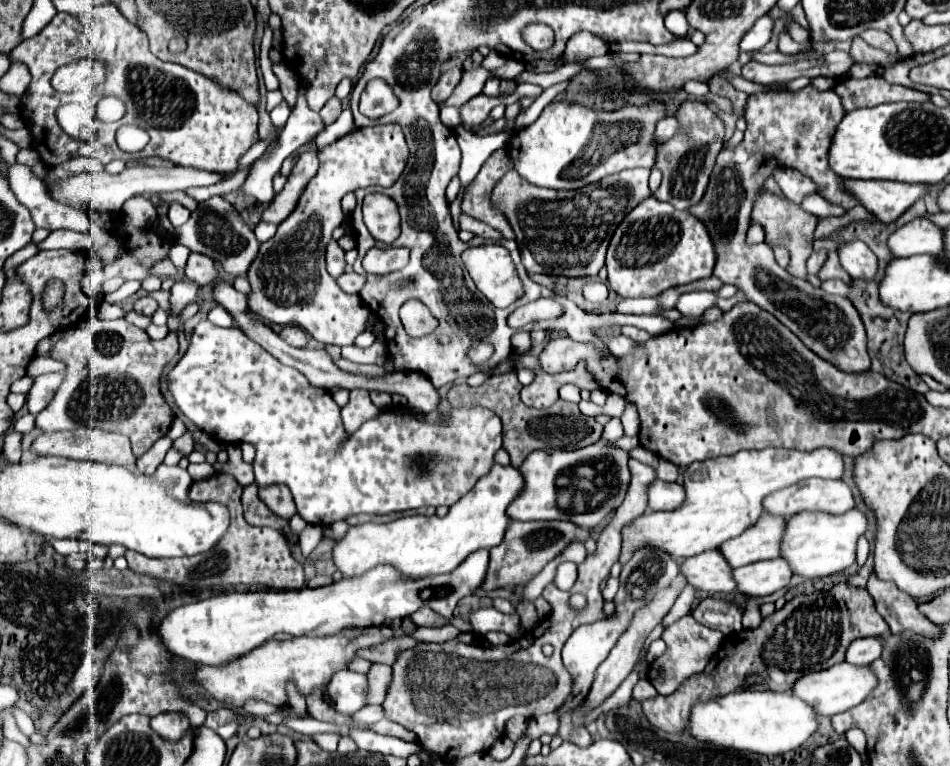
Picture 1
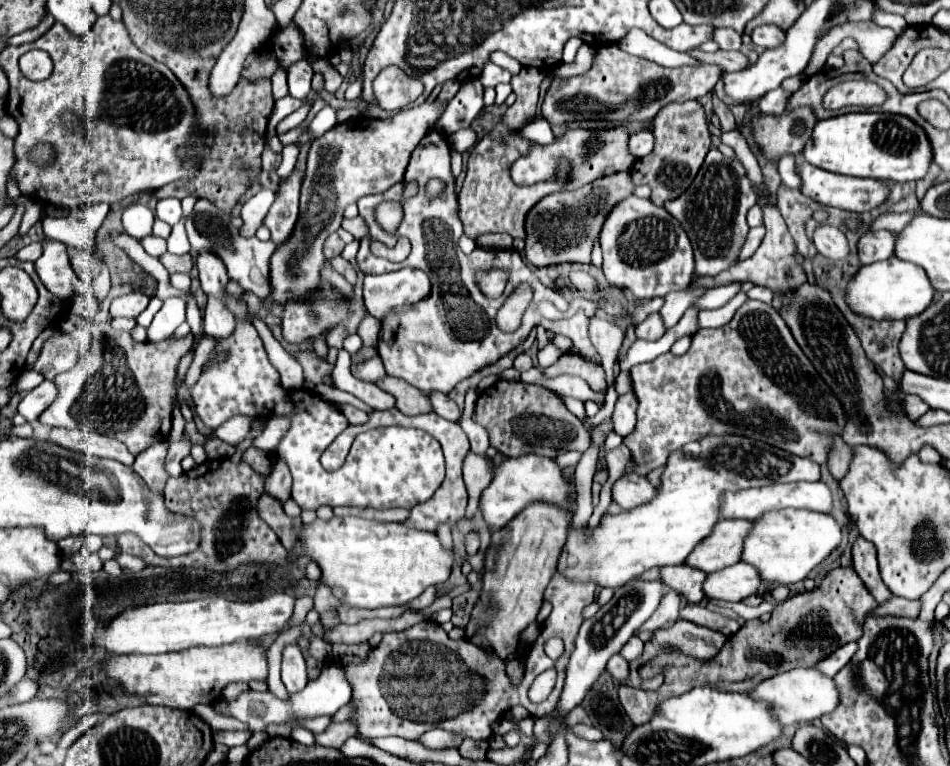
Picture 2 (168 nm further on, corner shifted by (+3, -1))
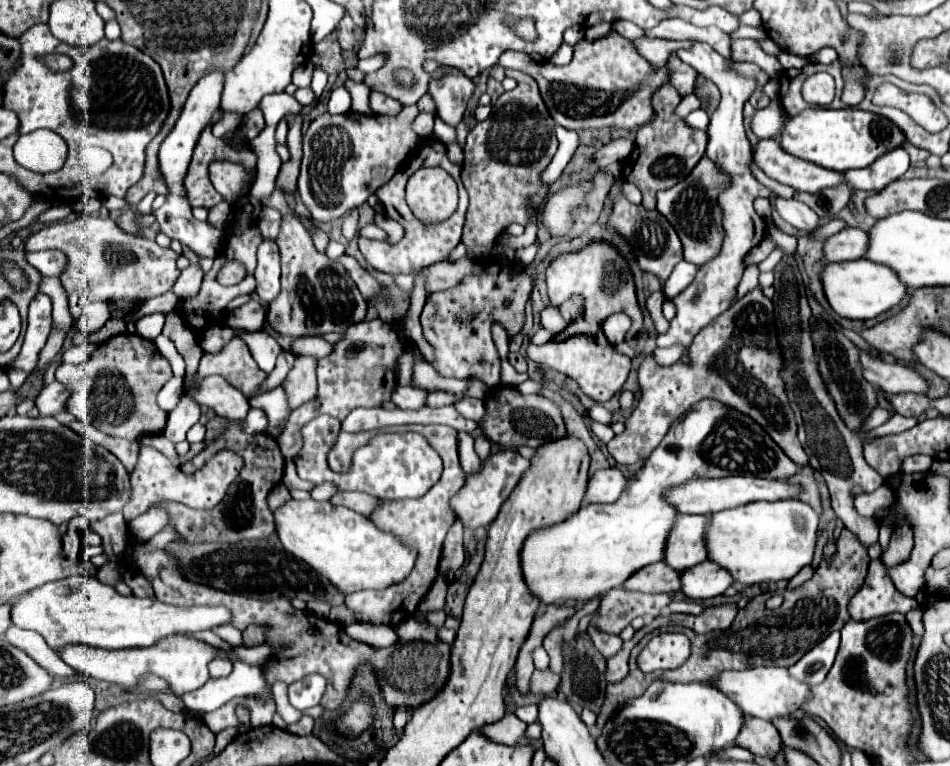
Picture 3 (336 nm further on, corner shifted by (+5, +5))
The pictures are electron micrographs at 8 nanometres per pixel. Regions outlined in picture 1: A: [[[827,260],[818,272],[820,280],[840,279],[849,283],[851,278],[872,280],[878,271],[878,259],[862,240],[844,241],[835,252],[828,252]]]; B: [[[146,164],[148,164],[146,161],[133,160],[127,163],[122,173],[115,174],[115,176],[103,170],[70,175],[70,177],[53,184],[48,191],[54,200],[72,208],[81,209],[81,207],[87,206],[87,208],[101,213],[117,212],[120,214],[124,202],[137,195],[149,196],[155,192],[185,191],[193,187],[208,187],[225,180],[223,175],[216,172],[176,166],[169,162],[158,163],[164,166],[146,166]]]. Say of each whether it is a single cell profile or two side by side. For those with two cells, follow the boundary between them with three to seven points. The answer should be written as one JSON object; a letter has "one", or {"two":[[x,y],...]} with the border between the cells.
{"A":{"two":[[835,251],[841,267],[851,277]]},"B":"one"}

